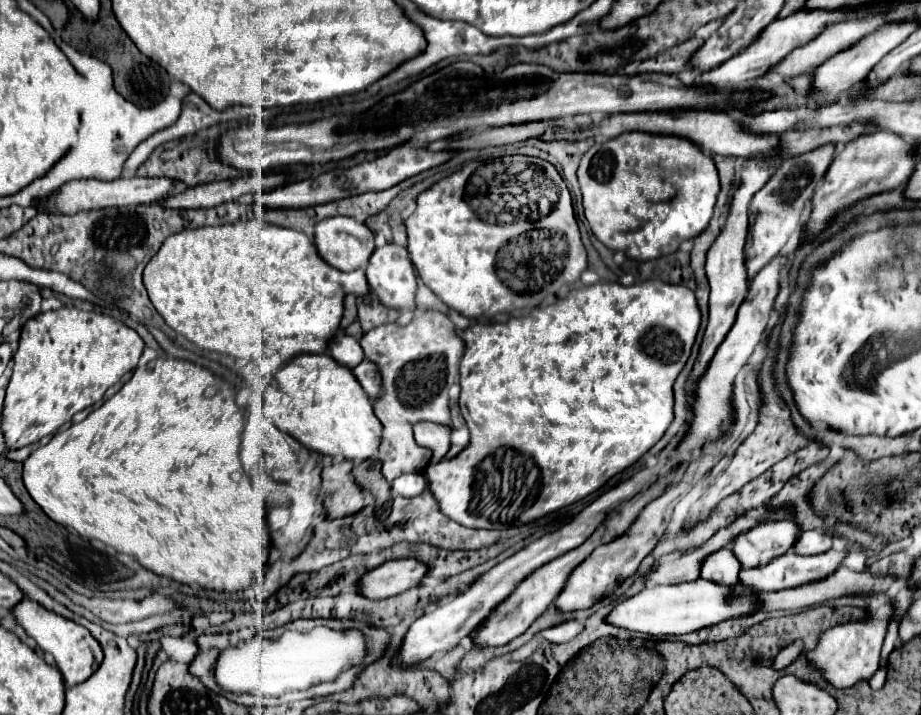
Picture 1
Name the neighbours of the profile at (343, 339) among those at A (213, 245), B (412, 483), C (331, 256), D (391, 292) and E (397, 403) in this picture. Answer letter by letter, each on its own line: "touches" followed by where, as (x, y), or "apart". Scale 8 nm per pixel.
A: touches (330, 340)
B: apart
C: apart
D: apart
E: touches (362, 349)

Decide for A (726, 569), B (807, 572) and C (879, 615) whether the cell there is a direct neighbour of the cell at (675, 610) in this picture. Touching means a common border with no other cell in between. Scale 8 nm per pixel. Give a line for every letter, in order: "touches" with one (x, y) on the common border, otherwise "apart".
A: touches (717, 582)
B: touches (748, 587)
C: apart

